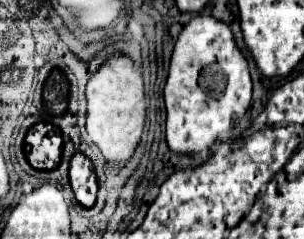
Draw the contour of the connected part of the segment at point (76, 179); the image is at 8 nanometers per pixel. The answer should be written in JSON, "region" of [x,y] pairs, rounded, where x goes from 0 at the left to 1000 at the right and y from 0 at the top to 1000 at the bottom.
{"region":[[[273,640],[240,649],[234,707],[227,707],[227,757],[234,757],[253,841],[286,874],[306,866],[319,833],[319,741],[313,741],[299,665],[286,665]]]}

